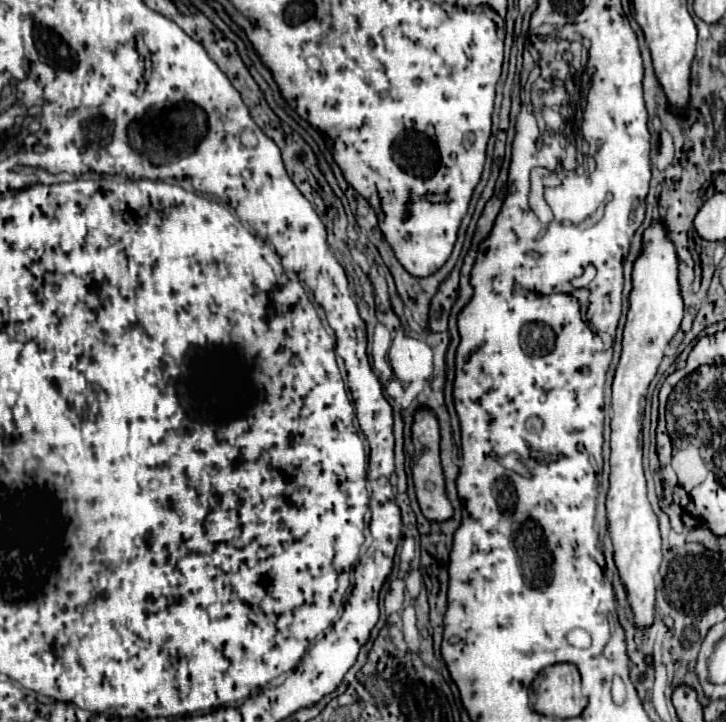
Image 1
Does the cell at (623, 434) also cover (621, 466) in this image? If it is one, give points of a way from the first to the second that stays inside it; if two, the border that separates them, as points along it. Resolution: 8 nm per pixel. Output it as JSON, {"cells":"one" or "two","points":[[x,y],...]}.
{"cells":"one","points":[[621,450]]}

